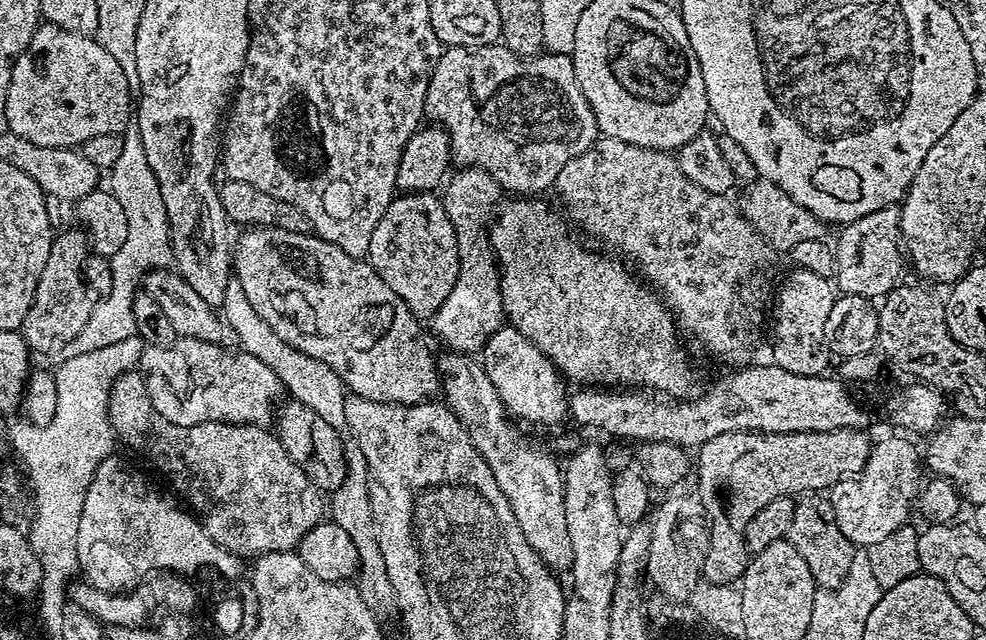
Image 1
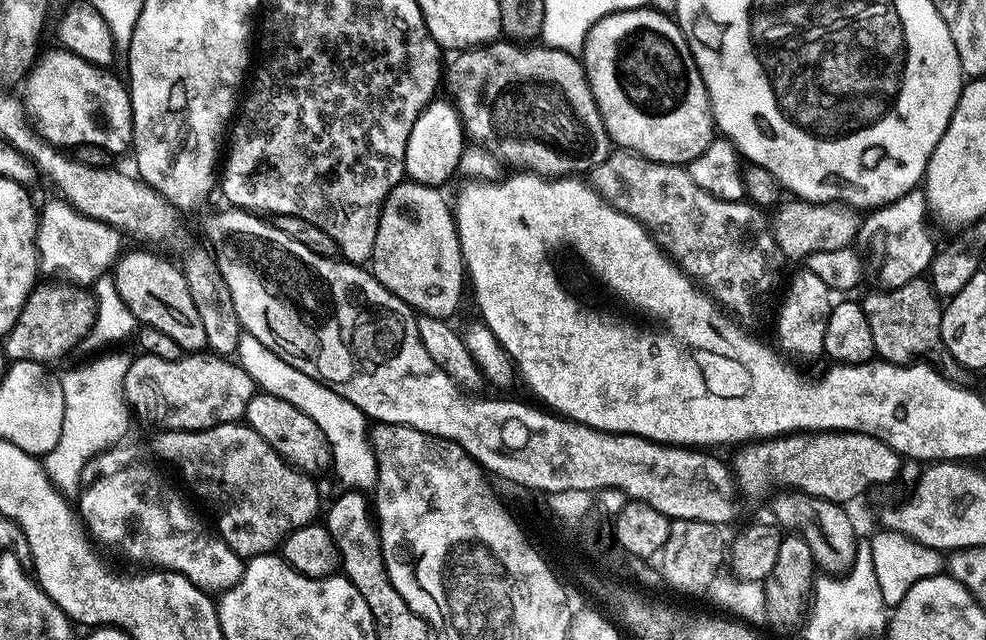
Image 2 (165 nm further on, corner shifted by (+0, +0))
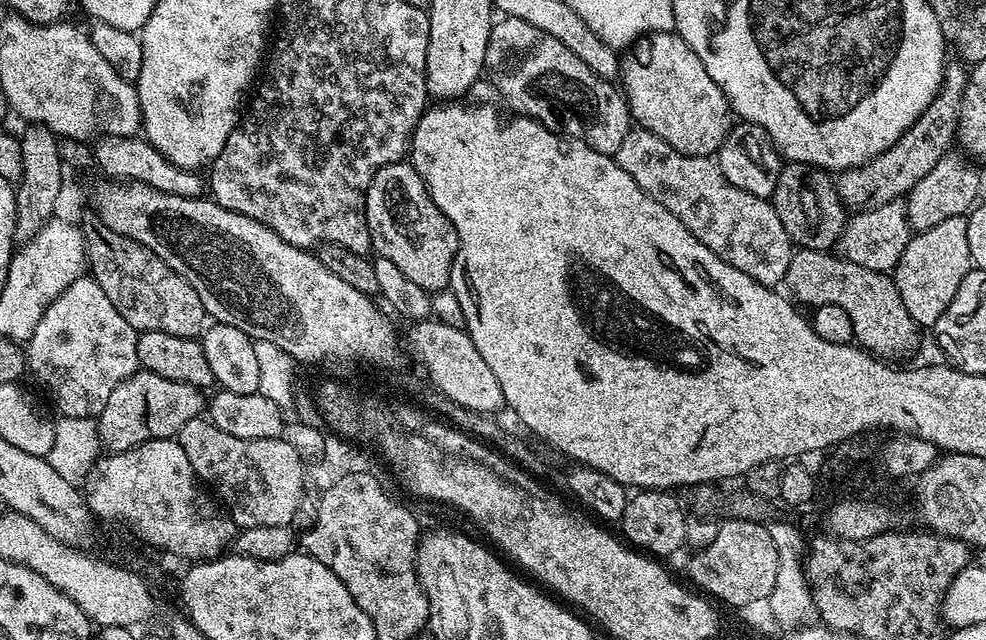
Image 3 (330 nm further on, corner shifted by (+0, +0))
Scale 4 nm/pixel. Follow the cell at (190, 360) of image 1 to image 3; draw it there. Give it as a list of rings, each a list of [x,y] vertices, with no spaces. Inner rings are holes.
[[[138,370],[126,378],[106,398],[106,406],[98,417],[103,447],[109,453],[126,450],[151,440],[171,440],[179,437],[186,422],[197,419],[205,411],[206,396],[194,385],[184,384],[156,373]]]

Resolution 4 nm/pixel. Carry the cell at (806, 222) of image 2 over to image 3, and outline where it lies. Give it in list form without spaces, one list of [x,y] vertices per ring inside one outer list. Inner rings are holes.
[[[945,67],[944,82],[938,95],[932,100],[923,115],[910,128],[906,129],[902,138],[894,146],[887,148],[885,152],[880,152],[867,164],[861,164],[859,168],[845,168],[835,177],[836,193],[841,204],[849,213],[869,212],[871,208],[886,206],[890,202],[907,197],[912,188],[918,186],[918,182],[922,182],[922,178],[926,178],[926,174],[930,174],[930,170],[934,170],[934,166],[938,166],[940,159],[949,155],[951,148],[948,147],[951,144],[955,145],[958,140],[960,99],[964,97],[966,85],[968,85],[968,72],[965,69]]]

